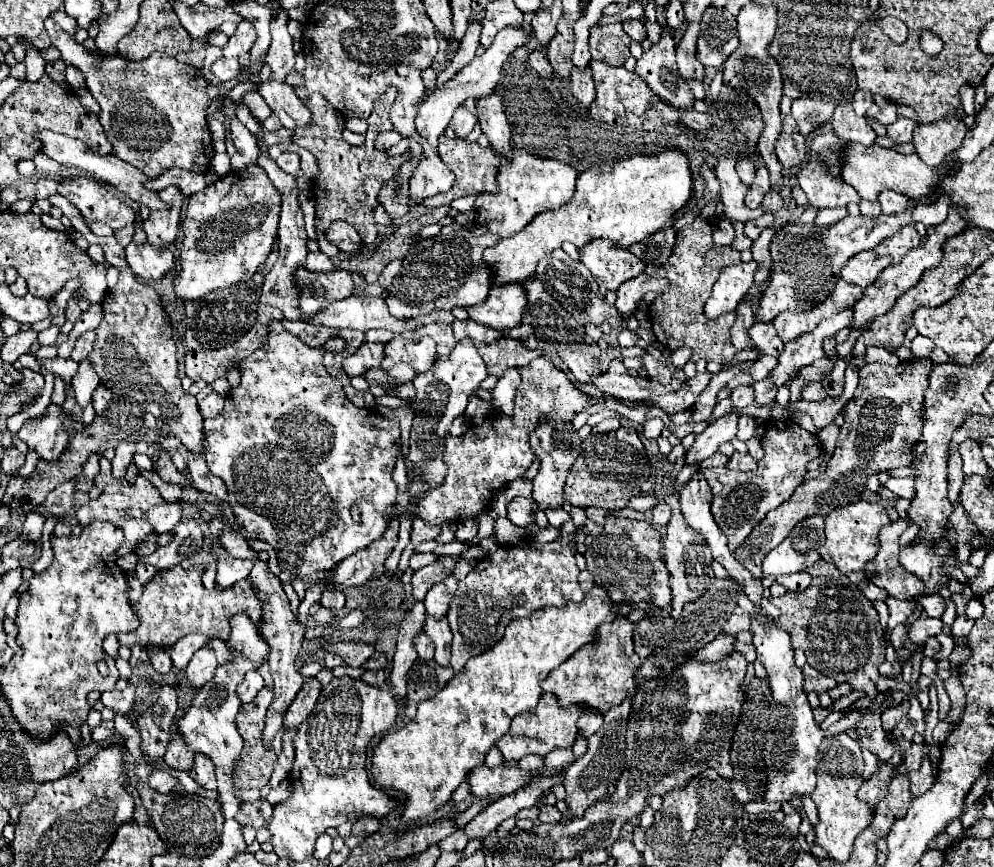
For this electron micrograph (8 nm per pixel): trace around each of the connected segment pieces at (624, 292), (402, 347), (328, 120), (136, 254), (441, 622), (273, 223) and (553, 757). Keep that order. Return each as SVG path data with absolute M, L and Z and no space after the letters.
M639 275L635 279L629 279L627 283L623 283L617 289L615 307L623 315L629 315L629 313L635 311L637 303L645 297L645 293L649 293L649 291L665 291L665 289L667 289L667 281L665 279L651 279L647 275Z
M395 337L385 345L385 359L381 363L383 371L389 371L395 363L407 363L415 373L425 373L433 367L437 359L435 341L421 339L419 343L407 343L403 337Z
M311 95L305 105L313 117L307 127L293 131L293 143L309 149L319 165L319 177L311 181L311 191L315 197L315 229L324 233L333 221L345 221L355 227L365 245L373 245L378 234L373 209L379 207L379 191L409 159L409 151L399 157L389 157L385 151L379 151L373 145L347 145L347 141L341 137L343 115L339 115L339 111L335 111L321 95Z
M149 243L127 245L127 263L133 273L143 281L159 281L165 273L173 271L175 261L171 251L155 251Z
M427 617L425 633L435 643L435 661L441 667L449 667L449 657L451 657L451 629L447 627L447 619L431 619L431 617Z
M249 165L241 173L231 173L215 183L207 185L201 193L189 197L187 217L183 221L183 247L181 247L181 273L175 279L175 291L181 299L197 299L215 289L235 285L239 281L251 279L251 275L265 263L267 255L273 251L277 237L277 221L281 211L281 195L267 179L267 173L259 165Z
M555 749L551 751L549 755L545 755L545 769L561 769L561 767L567 767L575 761L575 757L571 755L569 749Z

